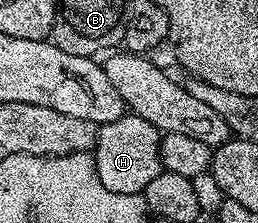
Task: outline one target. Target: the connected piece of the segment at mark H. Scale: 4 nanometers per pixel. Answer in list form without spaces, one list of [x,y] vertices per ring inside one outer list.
[[[127,114],[116,122],[108,122],[98,129],[98,137],[92,149],[96,162],[96,174],[100,182],[112,194],[142,194],[145,193],[148,182],[163,172],[160,146],[163,133],[158,131],[152,122],[144,122],[144,118]]]

